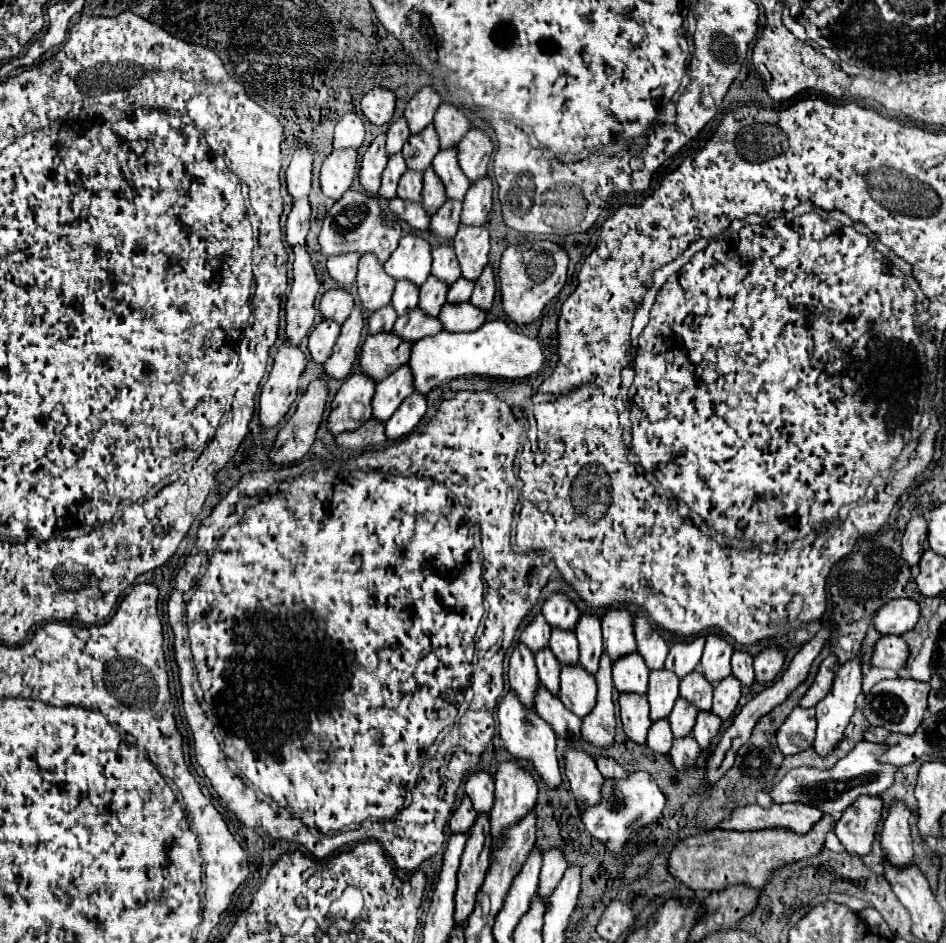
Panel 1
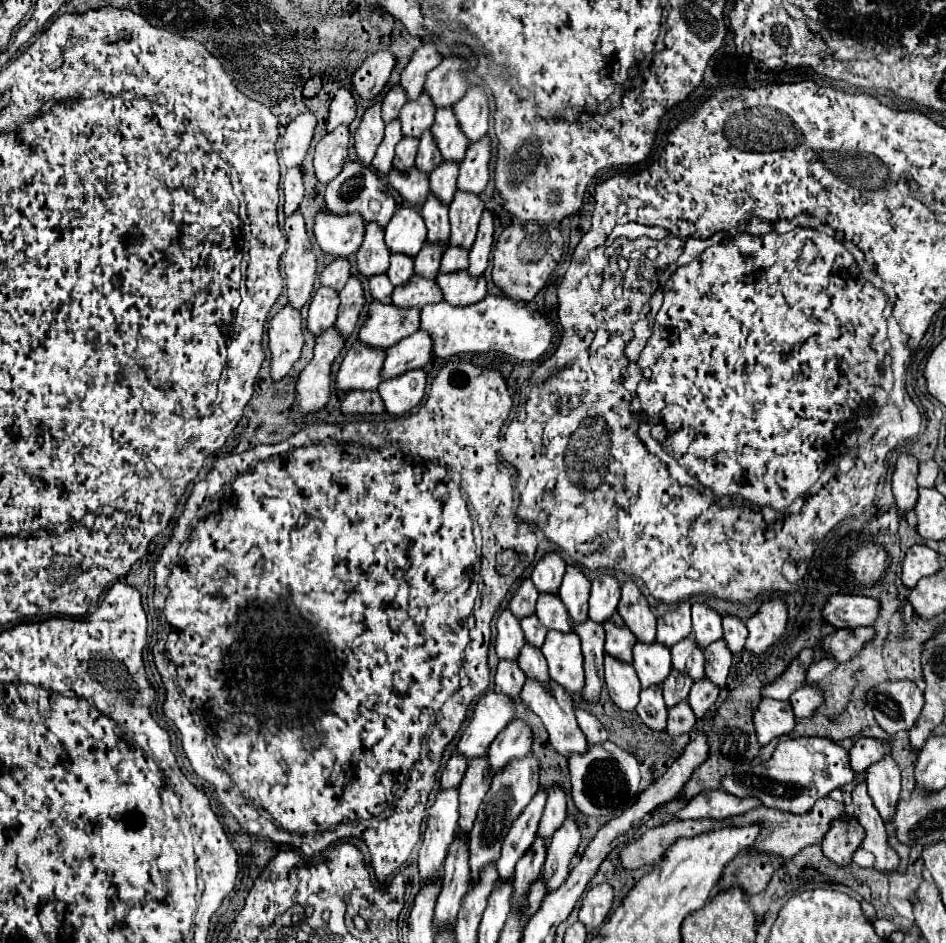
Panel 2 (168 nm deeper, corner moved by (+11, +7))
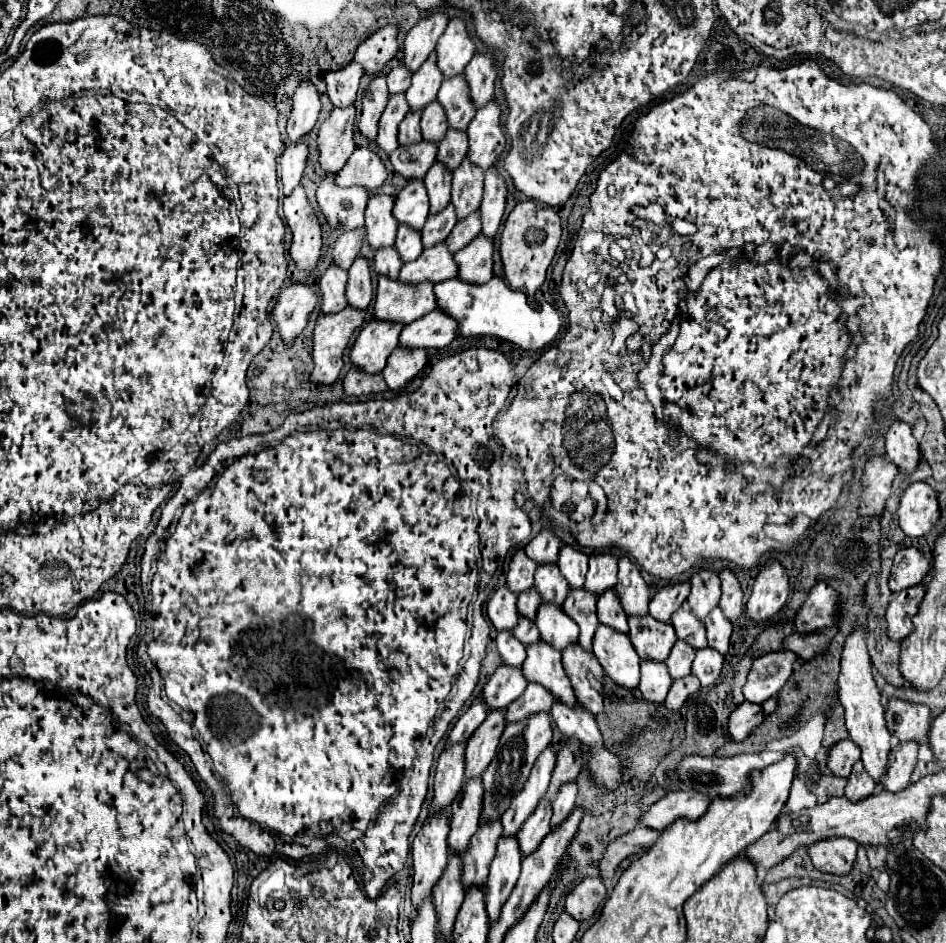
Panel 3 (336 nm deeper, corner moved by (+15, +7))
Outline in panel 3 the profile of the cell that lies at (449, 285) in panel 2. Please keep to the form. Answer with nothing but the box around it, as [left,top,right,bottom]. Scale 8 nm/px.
[455,234,493,282]

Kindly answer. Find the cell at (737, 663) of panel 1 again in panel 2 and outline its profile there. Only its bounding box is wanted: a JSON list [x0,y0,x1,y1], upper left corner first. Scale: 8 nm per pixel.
[723,616,747,656]

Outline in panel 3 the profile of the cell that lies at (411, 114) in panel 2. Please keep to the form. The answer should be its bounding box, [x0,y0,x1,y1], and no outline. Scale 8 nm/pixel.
[405,52,443,110]

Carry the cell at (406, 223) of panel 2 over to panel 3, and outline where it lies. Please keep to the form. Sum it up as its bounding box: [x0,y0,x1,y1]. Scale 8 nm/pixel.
[393,178,429,230]

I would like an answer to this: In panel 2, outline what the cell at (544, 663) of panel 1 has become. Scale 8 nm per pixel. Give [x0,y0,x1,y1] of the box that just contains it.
[521,616,547,648]

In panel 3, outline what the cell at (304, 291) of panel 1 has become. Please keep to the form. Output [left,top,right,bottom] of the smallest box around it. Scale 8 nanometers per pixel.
[283,184,321,272]

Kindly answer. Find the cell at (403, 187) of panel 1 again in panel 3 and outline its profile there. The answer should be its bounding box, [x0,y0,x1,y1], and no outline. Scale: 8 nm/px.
[399,110,421,144]

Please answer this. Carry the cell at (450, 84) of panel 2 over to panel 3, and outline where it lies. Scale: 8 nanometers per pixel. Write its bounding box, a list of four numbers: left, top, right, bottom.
[437,18,475,78]

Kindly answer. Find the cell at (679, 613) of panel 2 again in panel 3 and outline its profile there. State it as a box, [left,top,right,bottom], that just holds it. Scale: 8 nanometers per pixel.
[649,582,689,622]

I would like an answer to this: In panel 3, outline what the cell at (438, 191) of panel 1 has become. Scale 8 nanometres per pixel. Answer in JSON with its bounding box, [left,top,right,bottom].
[421,100,449,142]

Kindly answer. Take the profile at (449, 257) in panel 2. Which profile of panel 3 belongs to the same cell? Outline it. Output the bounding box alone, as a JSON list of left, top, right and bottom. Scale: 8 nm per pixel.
[447,210,481,254]

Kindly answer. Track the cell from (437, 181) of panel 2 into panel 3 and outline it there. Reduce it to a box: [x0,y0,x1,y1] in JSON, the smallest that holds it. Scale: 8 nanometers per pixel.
[439,128,467,170]

